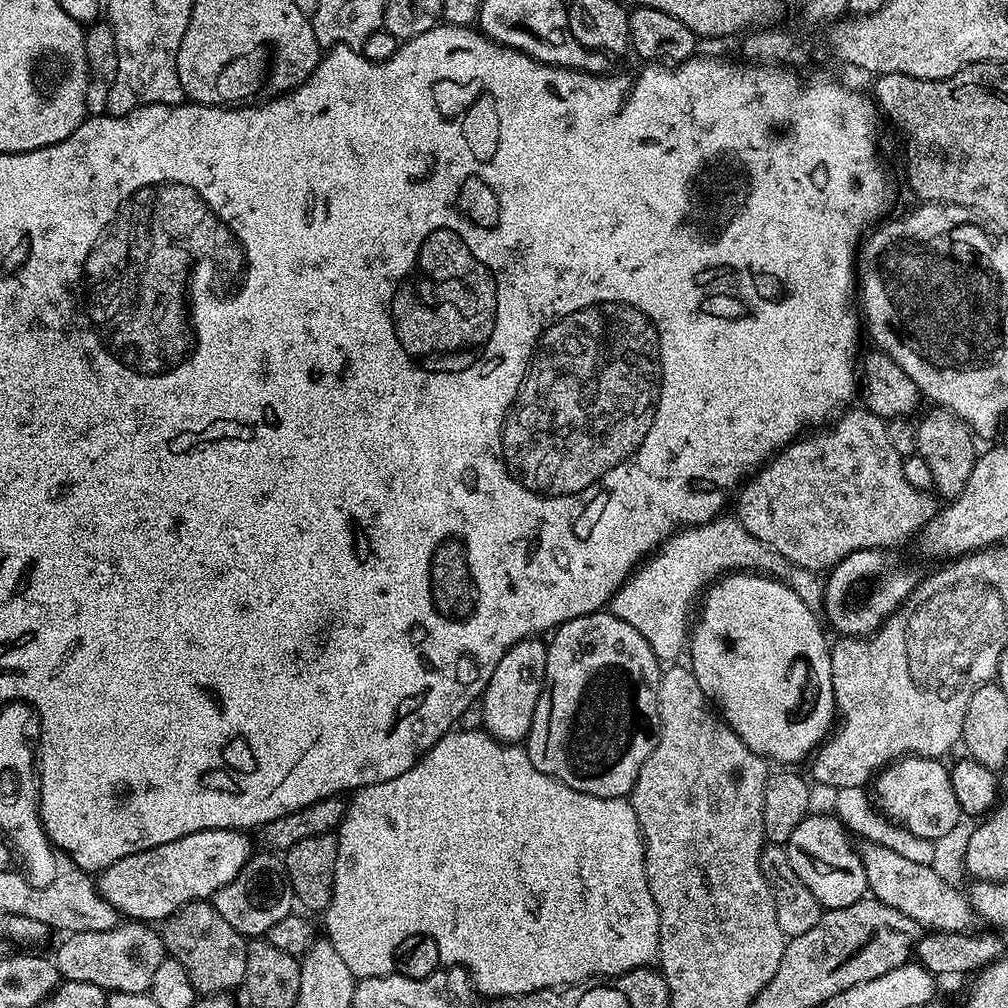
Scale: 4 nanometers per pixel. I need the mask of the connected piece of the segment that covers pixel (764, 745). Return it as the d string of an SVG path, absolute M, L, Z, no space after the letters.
M736 570L731 574L724 574L719 577L707 589L703 597L704 605L700 608L700 617L695 617L690 628L690 652L692 648L692 661L690 667L694 678L698 678L698 686L702 686L704 696L709 700L713 709L722 717L728 725L754 750L759 756L767 758L780 766L796 766L799 760L807 761L815 753L816 749L828 739L838 720L836 711L836 698L834 696L834 682L830 674L830 640L824 637L820 629L821 617L812 613L812 608L791 588L788 584L775 584L773 577L768 574L757 574L752 570Z

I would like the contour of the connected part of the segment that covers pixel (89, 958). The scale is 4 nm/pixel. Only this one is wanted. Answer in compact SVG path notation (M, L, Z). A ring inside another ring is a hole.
M121 922L110 930L74 932L60 944L54 953L56 969L64 980L90 982L109 993L145 992L154 982L158 962L166 959L164 942L159 931L144 922Z

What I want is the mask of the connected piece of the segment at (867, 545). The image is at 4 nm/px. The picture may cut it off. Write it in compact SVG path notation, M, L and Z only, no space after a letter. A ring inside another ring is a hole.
M856 407L845 411L831 426L809 431L793 440L792 443L784 445L771 460L761 464L751 476L739 485L734 496L734 504L736 500L734 515L740 524L746 526L746 530L750 530L750 534L754 534L754 538L758 538L758 542L766 542L766 546L770 546L775 552L782 554L782 558L786 558L789 565L796 567L797 564L798 567L805 568L808 572L822 571L821 573L823 573L825 570L831 570L840 560L845 560L851 552L895 549L895 544L900 544L903 540L910 539L911 536L912 539L919 537L922 529L935 518L938 511L938 500L932 492L919 492L914 490L914 486L910 486L910 482L906 482L906 474L902 474L904 457L894 450L894 445L887 434L887 423L863 407Z

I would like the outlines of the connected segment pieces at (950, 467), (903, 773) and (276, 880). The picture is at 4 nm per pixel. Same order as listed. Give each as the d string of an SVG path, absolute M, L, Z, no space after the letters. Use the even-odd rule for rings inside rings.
M936 406L933 412L925 414L918 420L916 427L916 451L926 458L930 465L930 471L934 477L934 492L937 497L951 502L966 490L966 482L970 482L970 474L976 465L978 455L977 437L962 418L958 418L953 412L948 412L942 407Z
M902 756L892 761L887 768L880 769L875 777L875 807L893 824L899 824L910 834L923 840L940 842L962 821L958 797L952 785L952 773L949 765L944 763L943 759L931 756Z
M261 853L253 855L239 871L238 877L216 891L212 899L218 914L246 938L267 935L277 922L291 915L294 910L295 896L283 861L273 853Z

